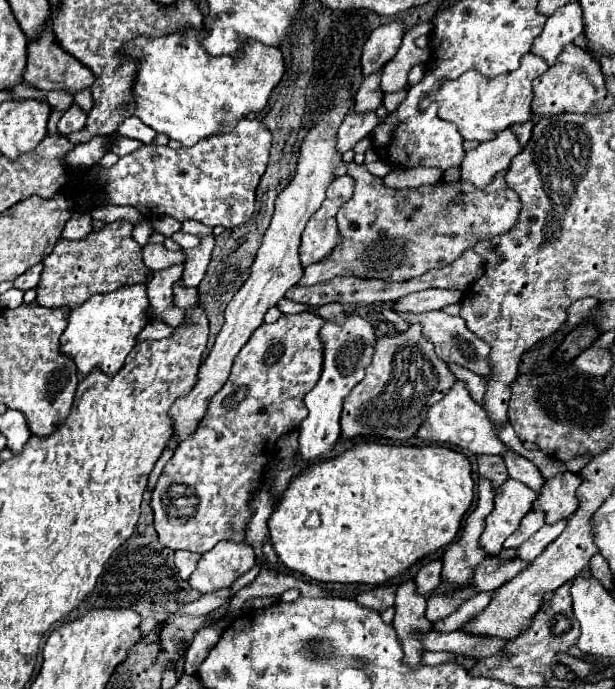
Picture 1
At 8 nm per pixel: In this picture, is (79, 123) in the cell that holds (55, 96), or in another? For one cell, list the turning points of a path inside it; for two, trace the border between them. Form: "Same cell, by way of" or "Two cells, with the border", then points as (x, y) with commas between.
Two cells, with the border (57, 132), (58, 121), (61, 119), (61, 116), (67, 111), (67, 108), (70, 108), (74, 103)

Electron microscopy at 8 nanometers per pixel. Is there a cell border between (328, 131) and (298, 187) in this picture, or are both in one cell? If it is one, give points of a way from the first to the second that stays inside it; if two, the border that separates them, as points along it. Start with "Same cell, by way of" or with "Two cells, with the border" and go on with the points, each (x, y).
Same cell, by way of (331, 138), (318, 172)

